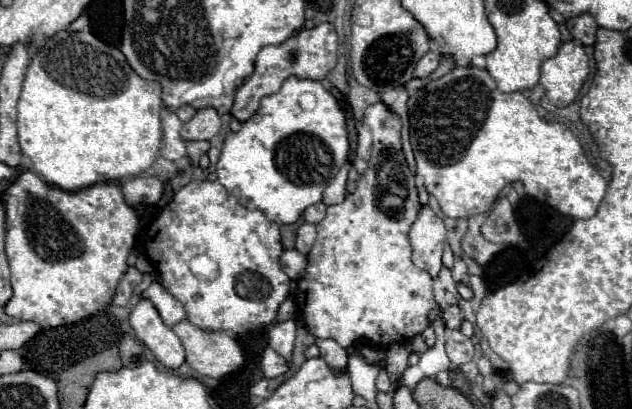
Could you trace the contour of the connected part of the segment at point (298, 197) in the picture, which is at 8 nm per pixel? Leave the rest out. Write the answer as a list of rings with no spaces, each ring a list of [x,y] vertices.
[[[289,76],[279,92],[261,98],[259,110],[237,132],[225,136],[215,174],[227,192],[237,196],[245,208],[261,210],[267,220],[277,224],[295,224],[305,208],[321,202],[323,190],[347,162],[347,154],[347,120],[337,98],[317,80]]]

